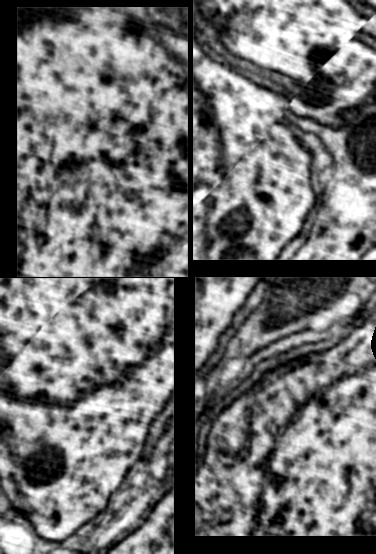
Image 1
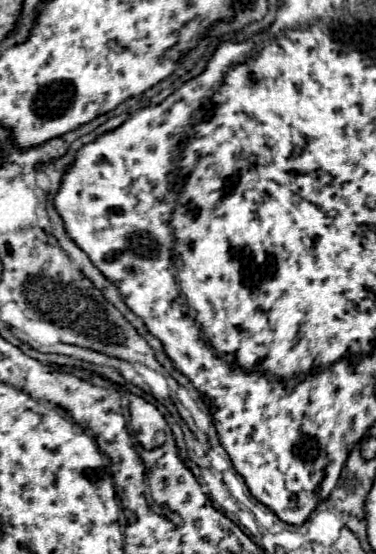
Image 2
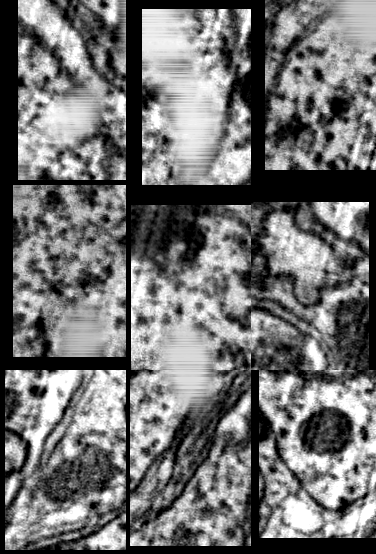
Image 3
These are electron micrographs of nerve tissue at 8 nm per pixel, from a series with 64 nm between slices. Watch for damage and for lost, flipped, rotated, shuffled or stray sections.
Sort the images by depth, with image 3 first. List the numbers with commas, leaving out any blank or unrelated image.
3, 1, 2

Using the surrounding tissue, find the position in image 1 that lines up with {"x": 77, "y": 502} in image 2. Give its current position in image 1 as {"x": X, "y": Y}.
{"x": 295, "y": 512}

